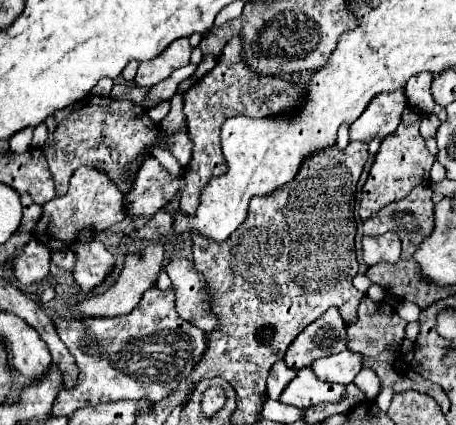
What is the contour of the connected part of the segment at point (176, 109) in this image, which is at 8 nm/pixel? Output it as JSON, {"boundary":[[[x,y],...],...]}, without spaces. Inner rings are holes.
{"boundary":[[[177,93],[173,99],[171,99],[171,111],[169,115],[163,119],[161,123],[161,129],[167,131],[167,133],[175,133],[177,129],[183,129],[185,127],[185,115],[183,115],[183,95]]]}

